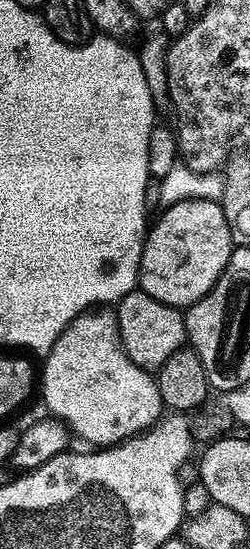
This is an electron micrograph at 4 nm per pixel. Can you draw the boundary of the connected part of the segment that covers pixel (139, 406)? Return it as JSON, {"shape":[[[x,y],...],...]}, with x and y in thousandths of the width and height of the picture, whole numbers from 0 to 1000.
{"shape":[[[380,561],[308,574],[244,605],[244,612],[228,612],[212,634],[168,654],[172,674],[164,667],[164,710],[172,703],[184,752],[232,763],[296,796],[304,791],[324,803],[352,805],[364,816],[424,816],[568,791],[636,767],[660,747],[608,676],[568,674],[532,663],[532,656],[516,656],[484,627],[476,581],[436,566],[428,561]]]}

